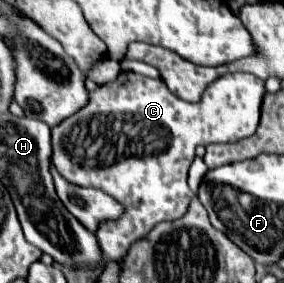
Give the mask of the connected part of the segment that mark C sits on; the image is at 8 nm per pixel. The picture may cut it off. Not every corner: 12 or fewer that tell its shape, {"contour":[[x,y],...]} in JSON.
{"contour":[[121,72],[53,128],[71,184],[127,206],[107,260],[195,196],[199,144],[255,134],[265,80],[225,74],[197,104]]}

